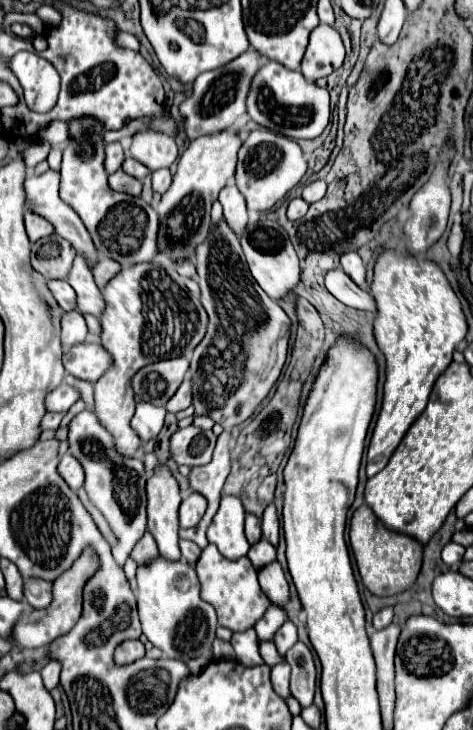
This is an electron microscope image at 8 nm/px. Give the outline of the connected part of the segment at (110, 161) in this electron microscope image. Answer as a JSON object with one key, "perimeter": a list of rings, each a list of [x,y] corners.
{"perimeter":[[[112,142],[112,144],[108,144],[108,146],[104,148],[104,152],[106,152],[106,156],[104,156],[104,170],[106,170],[108,174],[120,170],[120,164],[124,162],[122,146],[120,146],[118,142]]]}

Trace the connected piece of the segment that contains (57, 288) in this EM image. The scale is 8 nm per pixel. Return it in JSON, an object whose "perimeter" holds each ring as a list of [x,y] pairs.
{"perimeter":[[[50,280],[48,282],[48,290],[52,292],[54,300],[58,302],[58,306],[66,312],[76,308],[76,294],[72,292],[70,284],[66,280]]]}

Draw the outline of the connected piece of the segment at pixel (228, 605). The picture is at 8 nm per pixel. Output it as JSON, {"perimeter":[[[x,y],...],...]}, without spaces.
{"perimeter":[[[208,544],[196,562],[196,574],[200,580],[200,598],[214,606],[218,624],[230,628],[232,632],[244,632],[246,628],[252,628],[256,620],[264,616],[264,610],[270,606],[270,600],[264,596],[258,584],[256,568],[248,560],[248,556],[228,560],[218,552],[214,544]]]}

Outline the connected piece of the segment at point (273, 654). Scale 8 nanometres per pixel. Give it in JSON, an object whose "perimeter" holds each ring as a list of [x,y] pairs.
{"perimeter":[[[260,642],[260,656],[262,656],[262,660],[268,664],[268,666],[272,666],[272,664],[276,664],[276,660],[282,660],[282,656],[276,652],[276,646],[274,646],[274,642]]]}

